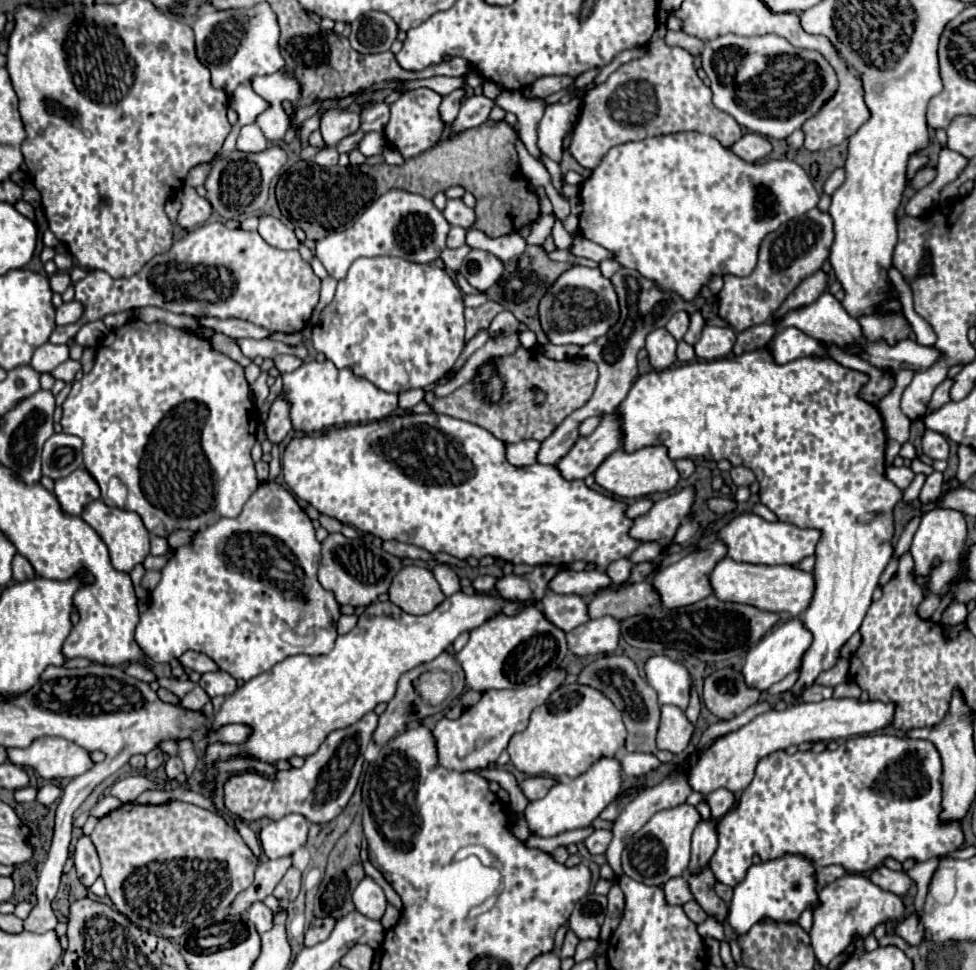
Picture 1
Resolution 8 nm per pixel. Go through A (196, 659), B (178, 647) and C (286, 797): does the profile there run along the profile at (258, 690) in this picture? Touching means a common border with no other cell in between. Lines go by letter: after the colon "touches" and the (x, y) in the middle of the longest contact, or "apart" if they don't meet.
A: apart
B: touches (294, 655)
C: touches (338, 729)

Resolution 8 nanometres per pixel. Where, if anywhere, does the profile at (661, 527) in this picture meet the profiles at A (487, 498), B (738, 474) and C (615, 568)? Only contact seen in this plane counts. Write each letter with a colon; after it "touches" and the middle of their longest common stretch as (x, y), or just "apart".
A: touches (630, 535)
B: apart
C: apart

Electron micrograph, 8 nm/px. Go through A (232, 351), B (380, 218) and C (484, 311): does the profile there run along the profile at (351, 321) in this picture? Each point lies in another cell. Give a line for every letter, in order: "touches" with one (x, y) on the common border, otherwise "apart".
A: apart
B: touches (387, 255)
C: touches (464, 325)

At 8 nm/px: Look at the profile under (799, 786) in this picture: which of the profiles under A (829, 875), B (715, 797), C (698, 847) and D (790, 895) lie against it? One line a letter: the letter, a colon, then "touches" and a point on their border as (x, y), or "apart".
A: touches (835, 864)
B: touches (730, 809)
C: touches (717, 844)
D: touches (796, 854)

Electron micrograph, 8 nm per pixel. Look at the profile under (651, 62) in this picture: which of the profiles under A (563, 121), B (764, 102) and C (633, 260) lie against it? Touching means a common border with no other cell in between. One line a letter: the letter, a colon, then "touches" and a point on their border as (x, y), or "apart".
A: touches (578, 115)
B: touches (722, 109)
C: touches (660, 135)

